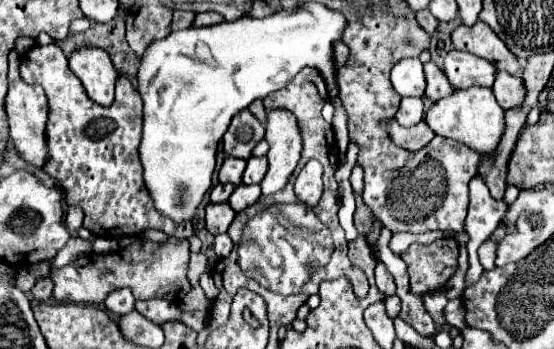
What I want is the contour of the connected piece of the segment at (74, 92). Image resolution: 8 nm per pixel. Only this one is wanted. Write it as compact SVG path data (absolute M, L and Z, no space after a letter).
M57 44L49 46L33 46L21 56L21 78L29 84L41 84L47 98L49 98L49 122L47 122L47 164L43 172L51 178L57 178L65 192L65 202L69 206L79 206L85 212L83 226L103 238L121 238L121 236L135 236L143 230L157 228L167 232L169 236L189 238L193 236L193 224L173 224L171 220L157 214L153 208L153 200L149 198L145 184L143 184L143 168L137 156L137 146L141 140L141 118L143 118L143 102L139 92L131 86L131 82L123 76L117 80L115 88L115 102L109 108L95 104L87 94L77 76L69 70L69 62L63 50Z

